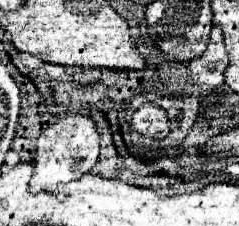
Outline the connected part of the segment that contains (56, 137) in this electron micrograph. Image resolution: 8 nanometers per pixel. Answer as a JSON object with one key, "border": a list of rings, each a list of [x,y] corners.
{"border":[[[70,114],[60,118],[56,124],[48,126],[40,138],[38,138],[38,150],[36,150],[36,168],[30,180],[30,190],[32,192],[40,192],[40,190],[54,190],[58,194],[58,198],[62,198],[62,194],[58,192],[58,184],[62,182],[70,182],[78,176],[74,176],[74,172],[90,172],[96,158],[100,154],[100,132],[94,124],[94,120],[86,114]]]}

